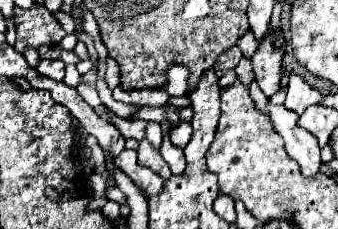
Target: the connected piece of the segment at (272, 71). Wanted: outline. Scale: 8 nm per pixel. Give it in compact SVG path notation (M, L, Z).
M274 33L264 37L264 43L258 45L258 49L252 57L256 81L258 81L258 85L266 97L272 97L280 89L280 77L282 77L280 75L280 63L282 63L284 47L274 49L272 37L274 37Z

